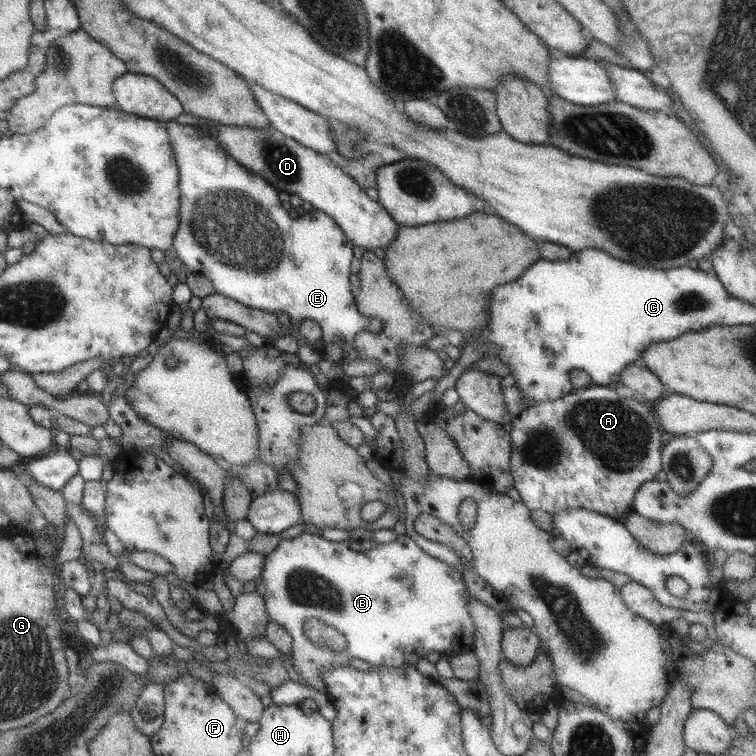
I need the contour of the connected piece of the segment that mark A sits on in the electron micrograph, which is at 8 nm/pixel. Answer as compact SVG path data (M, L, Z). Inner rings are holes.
M605 386L574 389L555 401L535 404L513 417L508 428L512 487L529 511L547 511L553 516L557 511L587 509L618 520L631 509L639 486L654 480L655 474L662 470L660 452L663 444L659 442L659 430L656 413L649 412L645 404L619 398Z

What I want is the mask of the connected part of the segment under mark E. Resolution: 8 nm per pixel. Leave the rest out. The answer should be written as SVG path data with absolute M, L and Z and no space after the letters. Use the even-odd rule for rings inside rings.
M173 119L166 122L166 130L179 172L179 226L173 235L172 247L177 258L192 273L207 278L215 293L232 298L243 306L268 313L285 312L291 324L289 335L297 340L297 345L307 345L317 352L329 344L336 344L341 349L338 344L340 339L351 346L355 332L380 331L377 319L372 316L363 318L355 310L348 279L353 244L331 217L321 211L311 211L304 212L302 219L291 218L281 208L278 189L273 188L263 176L239 165L207 131L194 125L177 124ZM301 319L315 320L321 326L319 341L314 344L304 342L296 332Z

